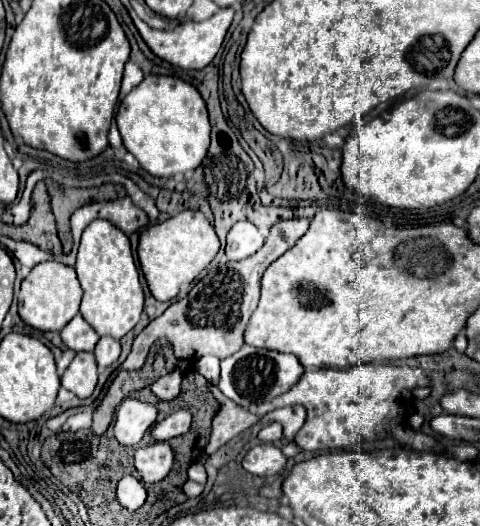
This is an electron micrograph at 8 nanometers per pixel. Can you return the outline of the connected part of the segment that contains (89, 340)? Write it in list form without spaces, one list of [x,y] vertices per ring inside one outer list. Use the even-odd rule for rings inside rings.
[[[78,314],[74,316],[60,332],[60,338],[64,342],[66,348],[74,350],[74,352],[80,352],[80,350],[86,350],[86,352],[92,352],[92,348],[96,346],[98,342],[98,334],[86,324],[86,320]]]

